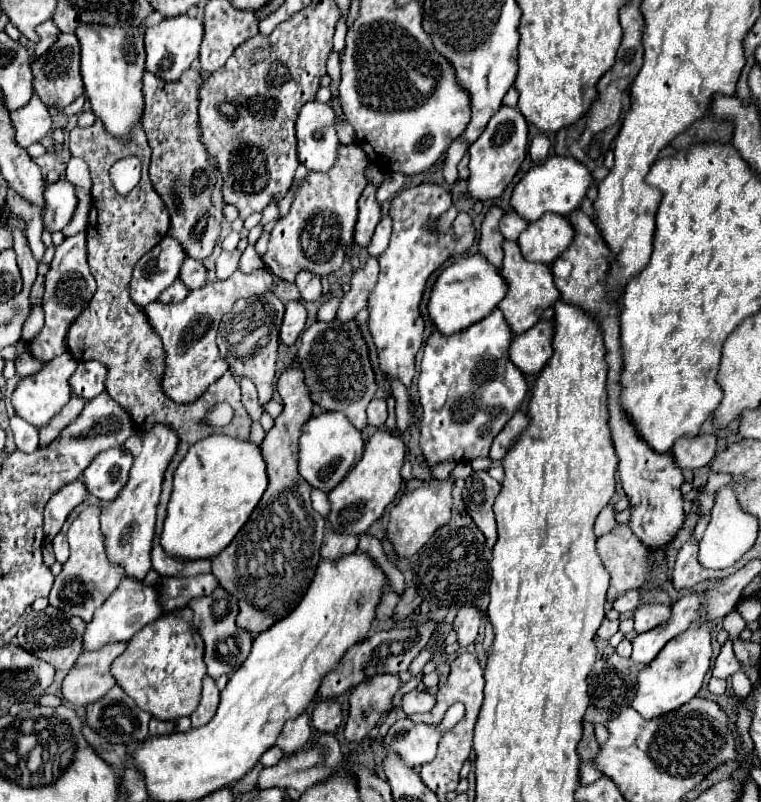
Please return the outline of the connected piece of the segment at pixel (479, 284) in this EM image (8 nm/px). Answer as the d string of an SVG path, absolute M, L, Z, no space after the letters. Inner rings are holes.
M481 254L459 258L439 274L427 306L429 318L433 320L439 332L457 334L467 326L485 318L503 300L505 292L507 292L507 284L503 282L499 270L487 264L485 258L481 258Z

